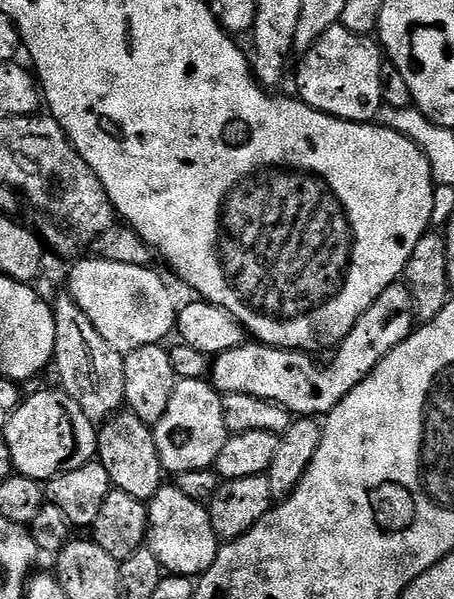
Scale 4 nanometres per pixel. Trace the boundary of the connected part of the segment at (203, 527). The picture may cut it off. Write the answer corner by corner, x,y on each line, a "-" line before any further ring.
166,483
157,491
156,496
150,499
147,511
149,513
149,529
146,546
156,555
156,559
160,561
167,574
194,579
212,567
212,562
216,561
221,544
218,534
212,529
209,510
203,504
194,501
192,497
185,496
177,485

